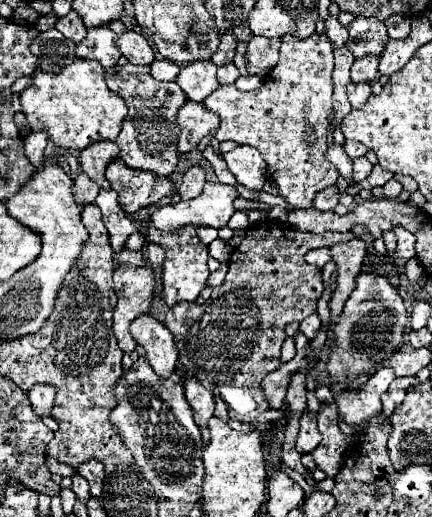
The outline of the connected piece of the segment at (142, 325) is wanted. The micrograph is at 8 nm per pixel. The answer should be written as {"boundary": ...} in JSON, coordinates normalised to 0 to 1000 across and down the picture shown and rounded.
{"boundary":[[[331,607],[303,623],[303,650],[336,673],[350,712],[377,731],[396,727],[410,700],[410,665],[391,634],[350,607]]]}

